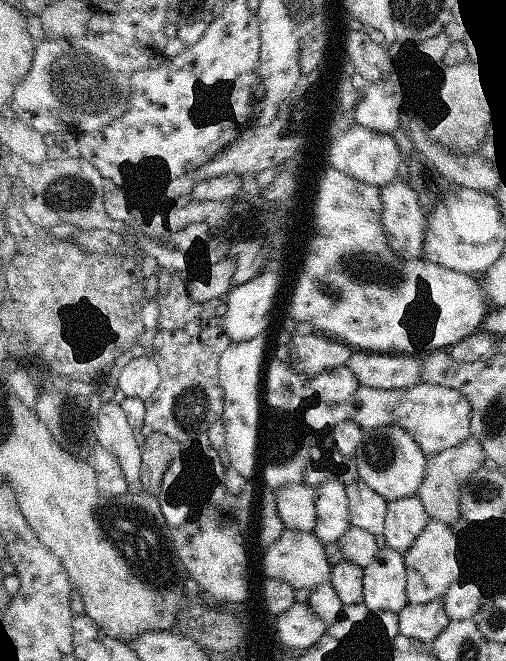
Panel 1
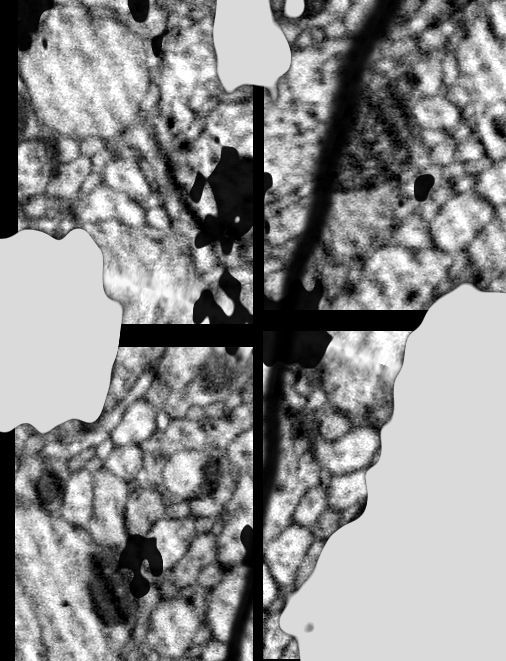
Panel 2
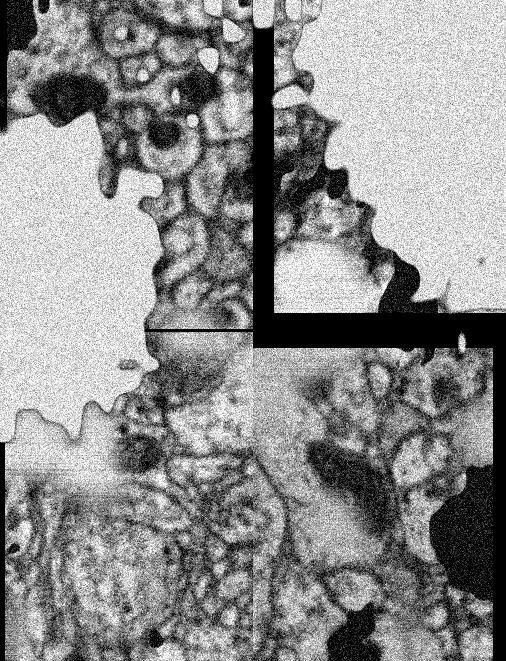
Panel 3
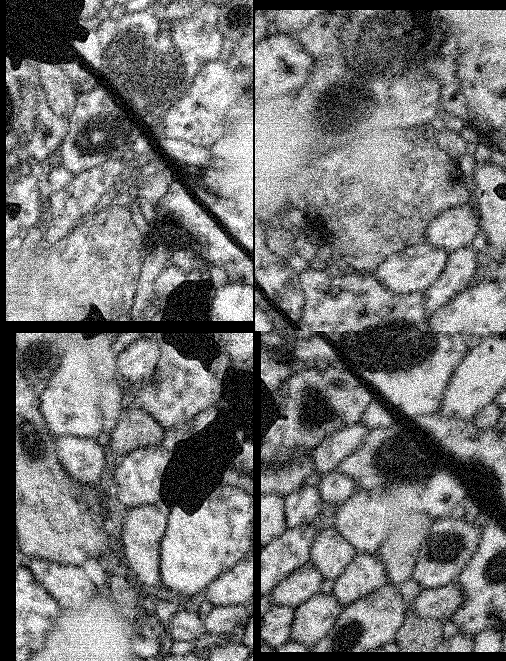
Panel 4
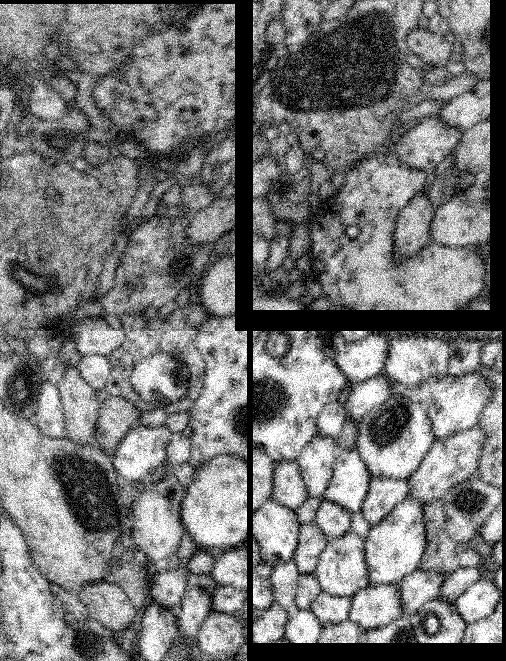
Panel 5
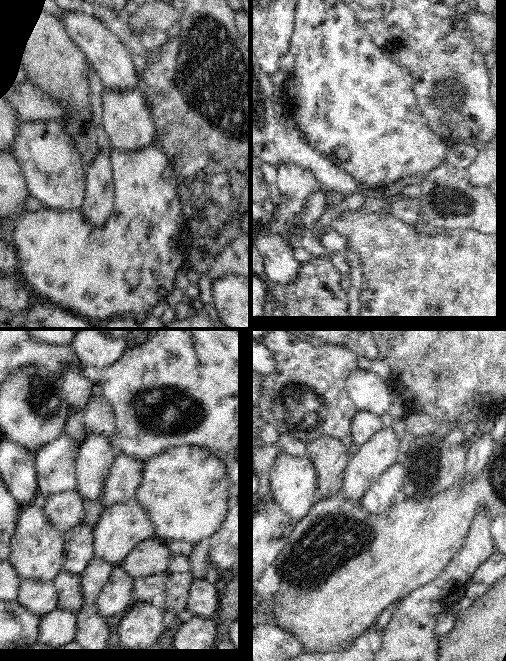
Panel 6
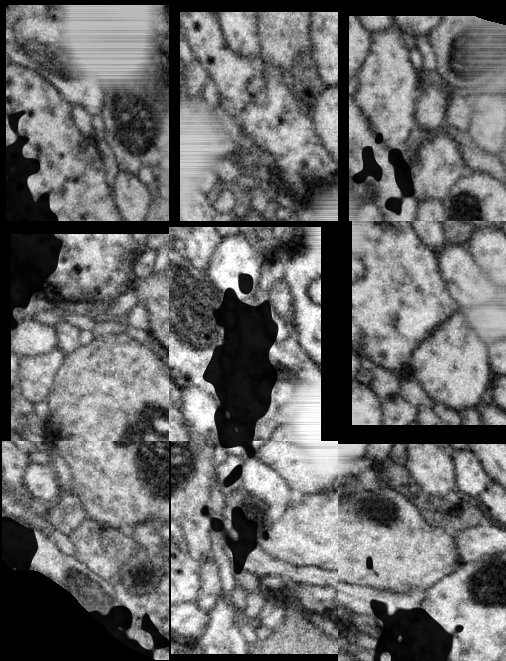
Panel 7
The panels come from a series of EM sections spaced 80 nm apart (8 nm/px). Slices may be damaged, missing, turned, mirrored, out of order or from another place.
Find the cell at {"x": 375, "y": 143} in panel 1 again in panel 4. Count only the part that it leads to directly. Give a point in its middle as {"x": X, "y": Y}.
{"x": 411, "y": 270}

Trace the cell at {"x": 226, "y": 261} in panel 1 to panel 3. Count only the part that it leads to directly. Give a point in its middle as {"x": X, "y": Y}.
{"x": 237, "y": 581}

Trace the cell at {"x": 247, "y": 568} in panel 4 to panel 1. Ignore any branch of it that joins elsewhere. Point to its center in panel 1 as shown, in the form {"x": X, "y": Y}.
{"x": 299, "y": 559}

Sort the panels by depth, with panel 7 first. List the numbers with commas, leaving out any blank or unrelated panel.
7, 2, 5, 6, 1, 3, 4

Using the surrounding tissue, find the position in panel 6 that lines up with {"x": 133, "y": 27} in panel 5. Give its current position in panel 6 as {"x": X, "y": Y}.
{"x": 427, "y": 79}

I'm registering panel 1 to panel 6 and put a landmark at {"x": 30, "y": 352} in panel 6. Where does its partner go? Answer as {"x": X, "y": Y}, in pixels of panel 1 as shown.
{"x": 409, "y": 406}

